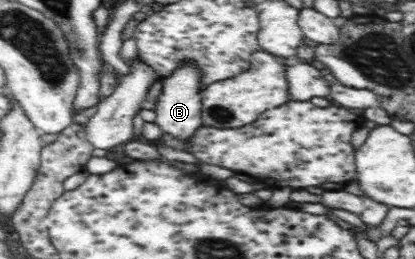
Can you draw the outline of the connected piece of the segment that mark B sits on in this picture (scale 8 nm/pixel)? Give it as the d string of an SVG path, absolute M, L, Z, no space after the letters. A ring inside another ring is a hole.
M185 63L185 65L175 69L169 77L162 80L162 94L158 98L156 119L158 126L161 126L162 135L170 135L172 139L178 141L188 141L184 145L191 143L191 137L198 127L202 126L201 110L202 101L200 89L200 71L196 65Z

